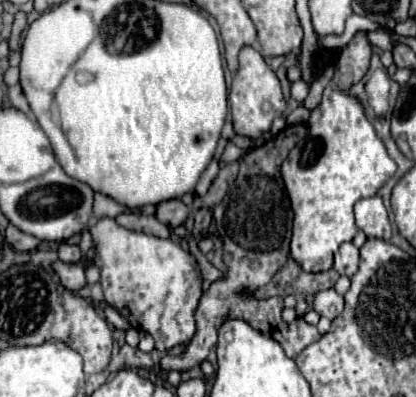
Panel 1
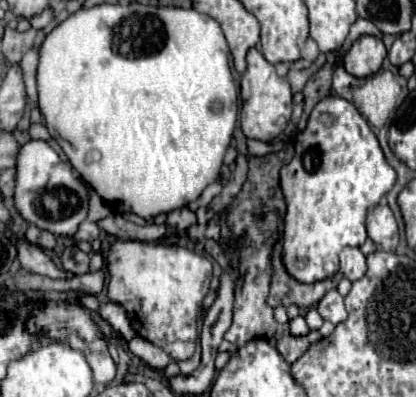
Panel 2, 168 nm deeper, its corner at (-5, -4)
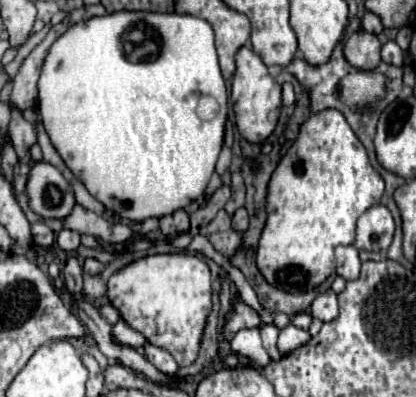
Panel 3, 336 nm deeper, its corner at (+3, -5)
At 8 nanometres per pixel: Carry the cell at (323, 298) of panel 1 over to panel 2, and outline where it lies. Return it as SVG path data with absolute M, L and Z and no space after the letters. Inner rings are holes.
M336 289L328 291L328 293L320 299L320 303L316 305L316 311L322 315L322 319L326 319L326 321L330 321L330 323L334 323L334 325L342 323L342 321L348 317L346 307L344 307L344 299L342 299L342 295L340 295Z

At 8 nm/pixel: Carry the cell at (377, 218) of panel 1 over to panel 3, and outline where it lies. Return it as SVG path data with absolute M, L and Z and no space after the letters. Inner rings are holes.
M374 204L358 220L354 246L358 250L386 252L386 248L392 244L392 236L394 236L394 220L390 210L384 204Z

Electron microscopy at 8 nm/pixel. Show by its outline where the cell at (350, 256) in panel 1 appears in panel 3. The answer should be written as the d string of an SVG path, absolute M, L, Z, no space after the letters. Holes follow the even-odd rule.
M338 246L336 248L336 272L344 280L356 280L360 276L360 256L354 246Z

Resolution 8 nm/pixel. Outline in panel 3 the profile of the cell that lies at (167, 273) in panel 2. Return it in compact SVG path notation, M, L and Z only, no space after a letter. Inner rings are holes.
M186 252L156 254L136 260L108 280L108 300L112 306L120 310L122 320L130 328L142 332L150 344L164 348L178 362L178 366L190 366L198 358L206 320L212 312L212 278L210 278L210 268L204 260Z

